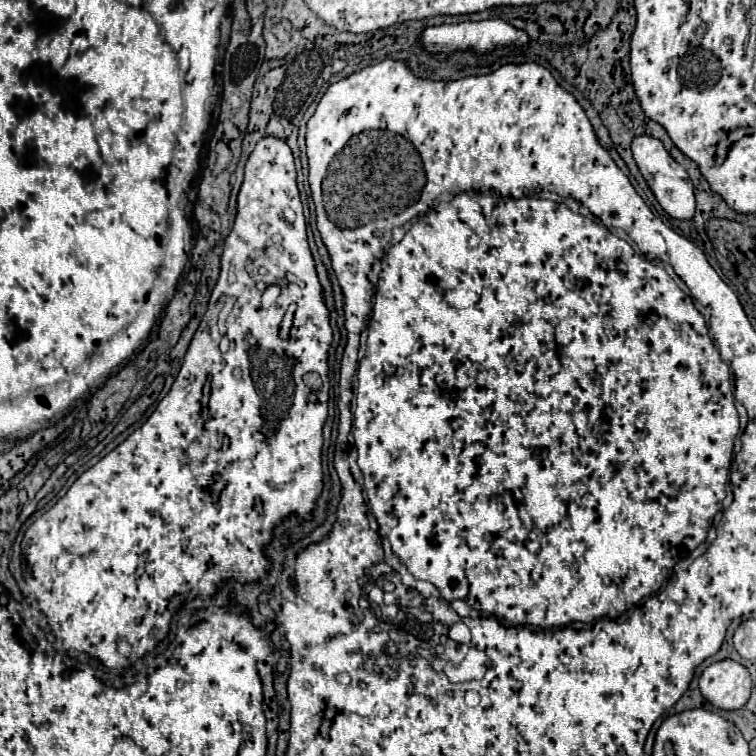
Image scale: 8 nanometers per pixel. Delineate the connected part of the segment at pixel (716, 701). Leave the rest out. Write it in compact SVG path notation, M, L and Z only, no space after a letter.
M730 658L706 666L700 676L702 696L722 710L742 708L750 698L750 688L750 672Z

